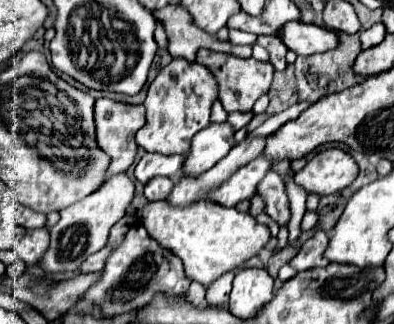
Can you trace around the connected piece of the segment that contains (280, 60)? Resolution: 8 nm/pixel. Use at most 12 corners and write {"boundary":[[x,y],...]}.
{"boundary":[[276,35],[258,37],[256,43],[270,53],[276,71],[286,69],[286,47]]}

